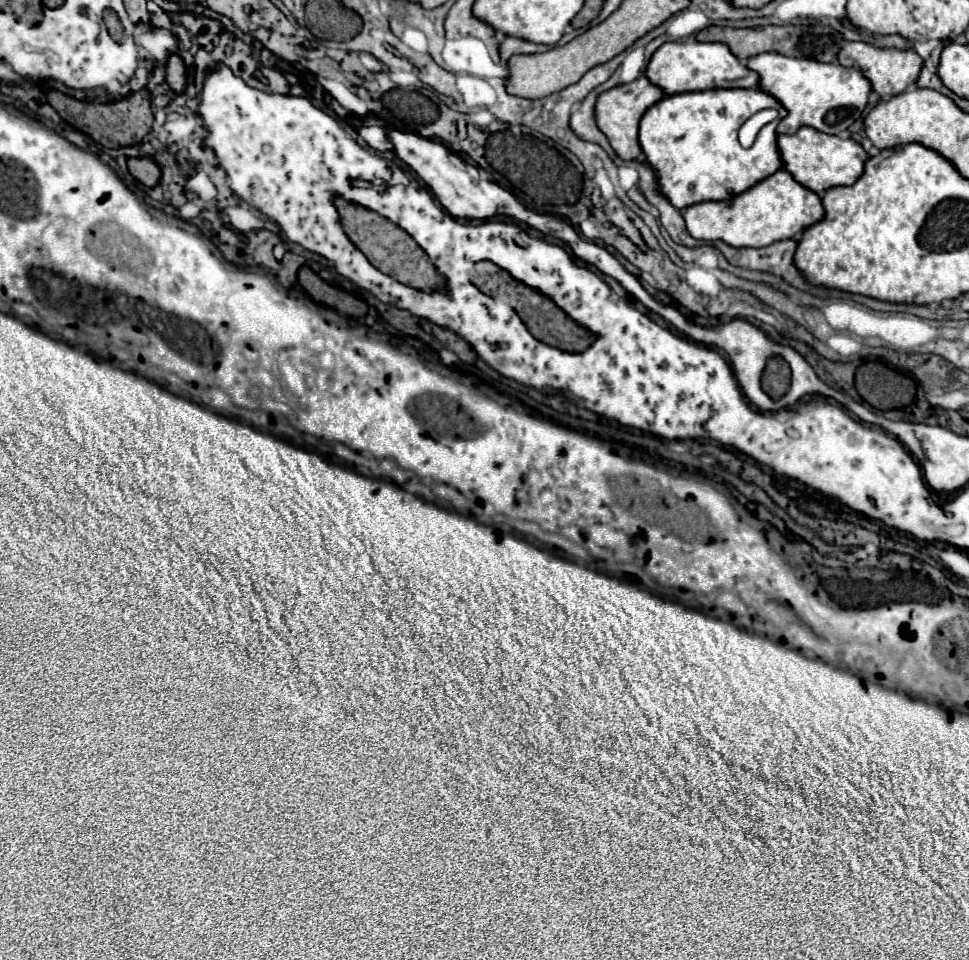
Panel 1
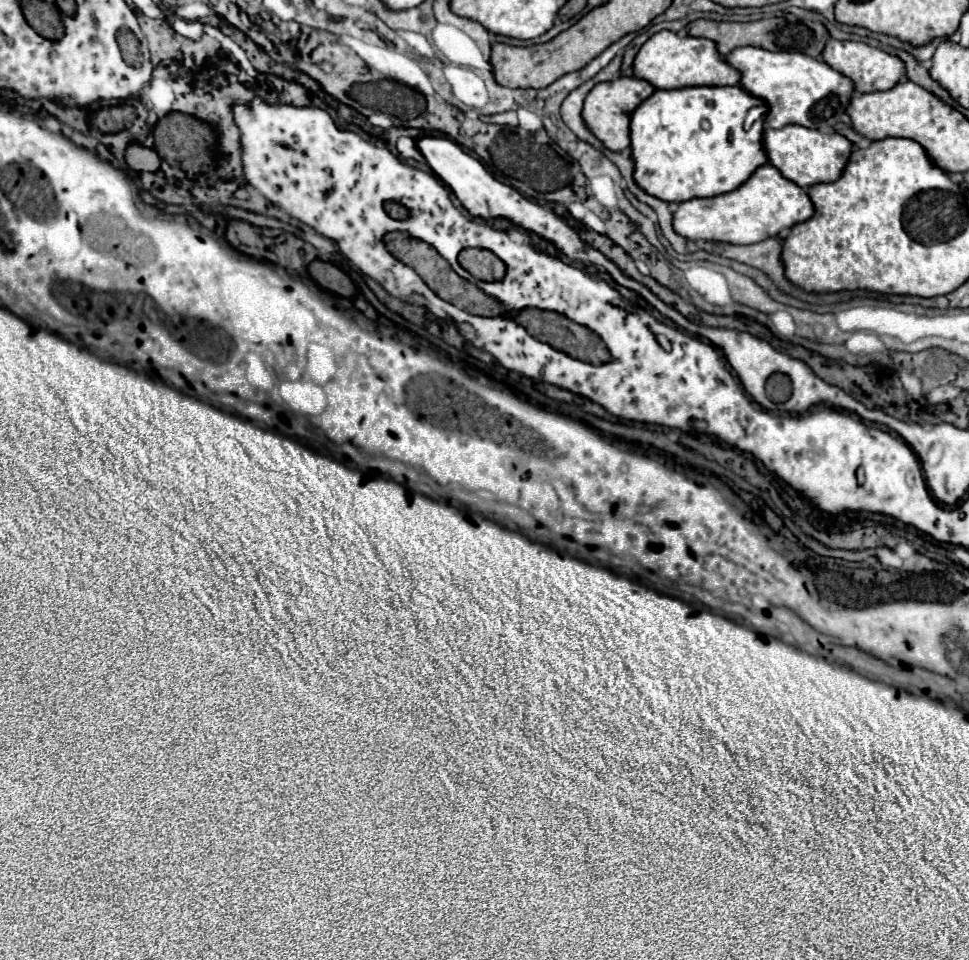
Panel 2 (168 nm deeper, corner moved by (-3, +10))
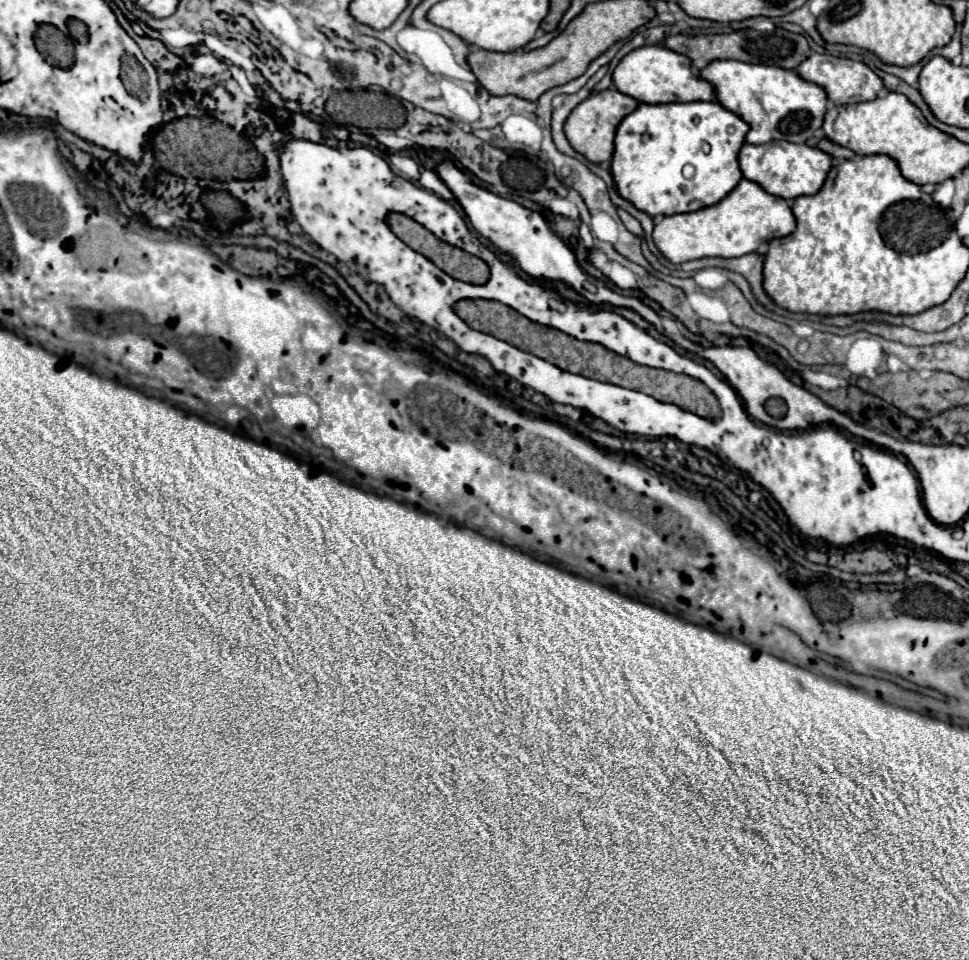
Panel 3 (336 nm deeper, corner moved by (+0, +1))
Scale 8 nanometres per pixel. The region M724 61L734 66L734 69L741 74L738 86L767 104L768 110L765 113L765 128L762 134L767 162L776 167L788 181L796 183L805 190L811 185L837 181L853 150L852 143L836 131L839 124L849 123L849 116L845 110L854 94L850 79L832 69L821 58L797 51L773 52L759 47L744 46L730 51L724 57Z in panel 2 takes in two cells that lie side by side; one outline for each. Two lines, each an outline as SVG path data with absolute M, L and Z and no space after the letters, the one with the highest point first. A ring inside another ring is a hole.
M744 46L730 51L724 61L741 74L738 86L767 104L765 127L782 129L786 125L800 125L830 134L839 124L849 123L845 110L854 94L852 82L821 58L797 51L773 52Z
M786 125L782 129L763 128L762 143L767 162L780 171L788 181L807 190L811 185L832 183L842 175L853 145L837 131L827 134L800 125Z

